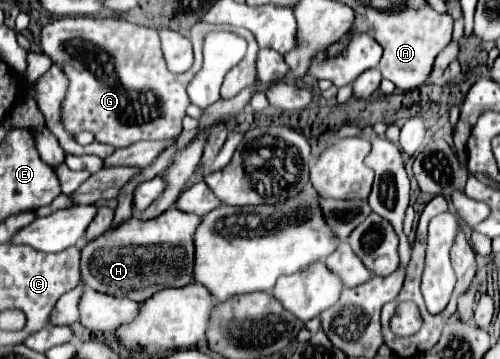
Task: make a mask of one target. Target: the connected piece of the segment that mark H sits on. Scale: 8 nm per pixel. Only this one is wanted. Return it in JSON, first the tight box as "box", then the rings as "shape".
{"box":[81,207,199,303],"shape":[[[175,207],[151,221],[133,217],[129,223],[121,223],[121,227],[107,231],[107,235],[97,237],[81,249],[81,277],[85,279],[85,285],[95,291],[129,297],[137,303],[151,299],[161,289],[185,287],[195,281],[193,235],[199,223],[199,215],[185,213]]]}

